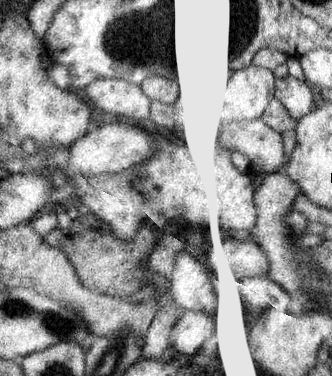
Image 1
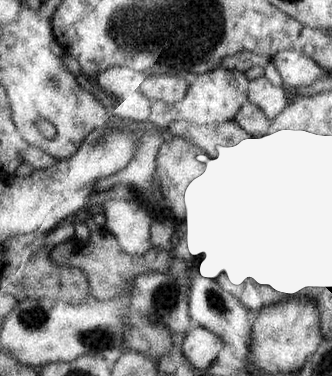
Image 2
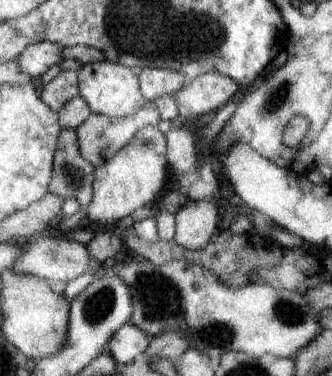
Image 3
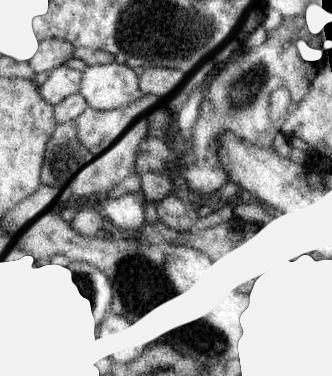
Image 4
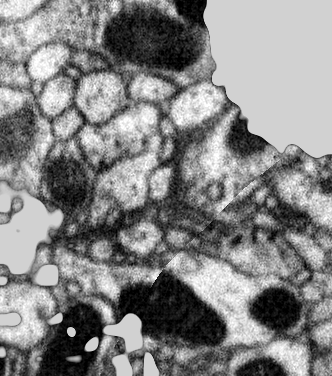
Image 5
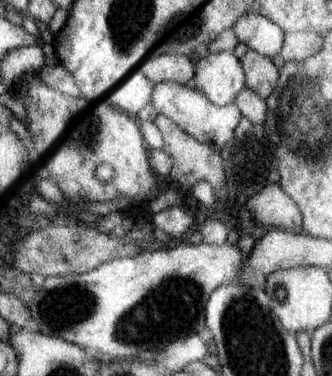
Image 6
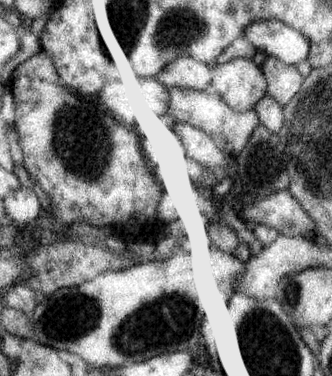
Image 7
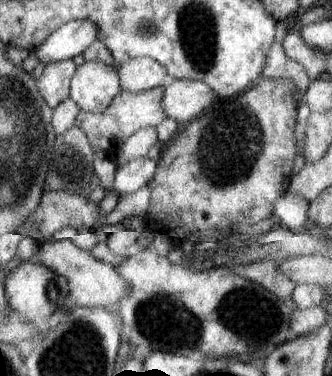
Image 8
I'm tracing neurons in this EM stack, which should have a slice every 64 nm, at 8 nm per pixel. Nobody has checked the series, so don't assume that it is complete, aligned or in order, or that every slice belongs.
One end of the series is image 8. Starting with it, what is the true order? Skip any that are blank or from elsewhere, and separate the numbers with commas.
8, 7, 6, 5, 4, 3, 2, 1

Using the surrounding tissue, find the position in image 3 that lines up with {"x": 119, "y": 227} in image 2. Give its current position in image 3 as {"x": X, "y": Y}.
{"x": 207, "y": 220}

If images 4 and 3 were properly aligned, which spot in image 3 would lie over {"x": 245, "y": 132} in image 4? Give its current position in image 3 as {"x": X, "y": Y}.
{"x": 264, "y": 153}

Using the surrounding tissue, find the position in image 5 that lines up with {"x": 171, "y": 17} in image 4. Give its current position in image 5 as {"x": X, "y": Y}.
{"x": 164, "y": 28}

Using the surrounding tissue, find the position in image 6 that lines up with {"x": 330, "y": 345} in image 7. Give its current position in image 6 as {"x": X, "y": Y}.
{"x": 323, "y": 340}

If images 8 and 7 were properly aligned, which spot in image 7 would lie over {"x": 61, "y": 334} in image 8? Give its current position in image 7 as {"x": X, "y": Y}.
{"x": 283, "y": 333}

